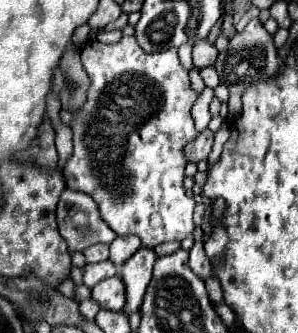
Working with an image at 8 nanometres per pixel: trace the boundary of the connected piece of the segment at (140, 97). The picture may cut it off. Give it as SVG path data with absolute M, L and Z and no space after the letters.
M122 37L112 45L90 41L80 55L90 79L90 89L86 103L72 113L74 151L62 171L66 187L90 195L98 203L102 219L116 235L138 235L146 249L192 237L196 203L182 187L186 167L182 147L198 135L190 111L200 95L190 85L188 71L178 59L178 49L146 53L138 47L134 37Z

